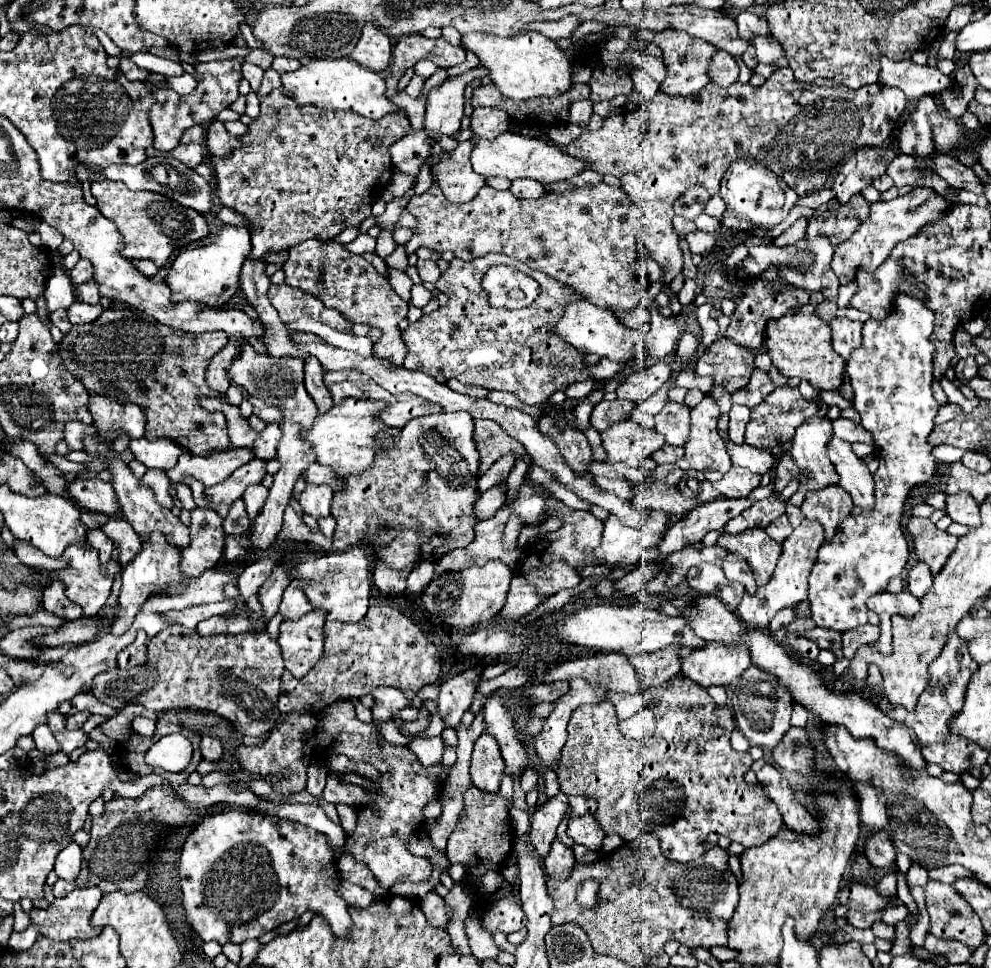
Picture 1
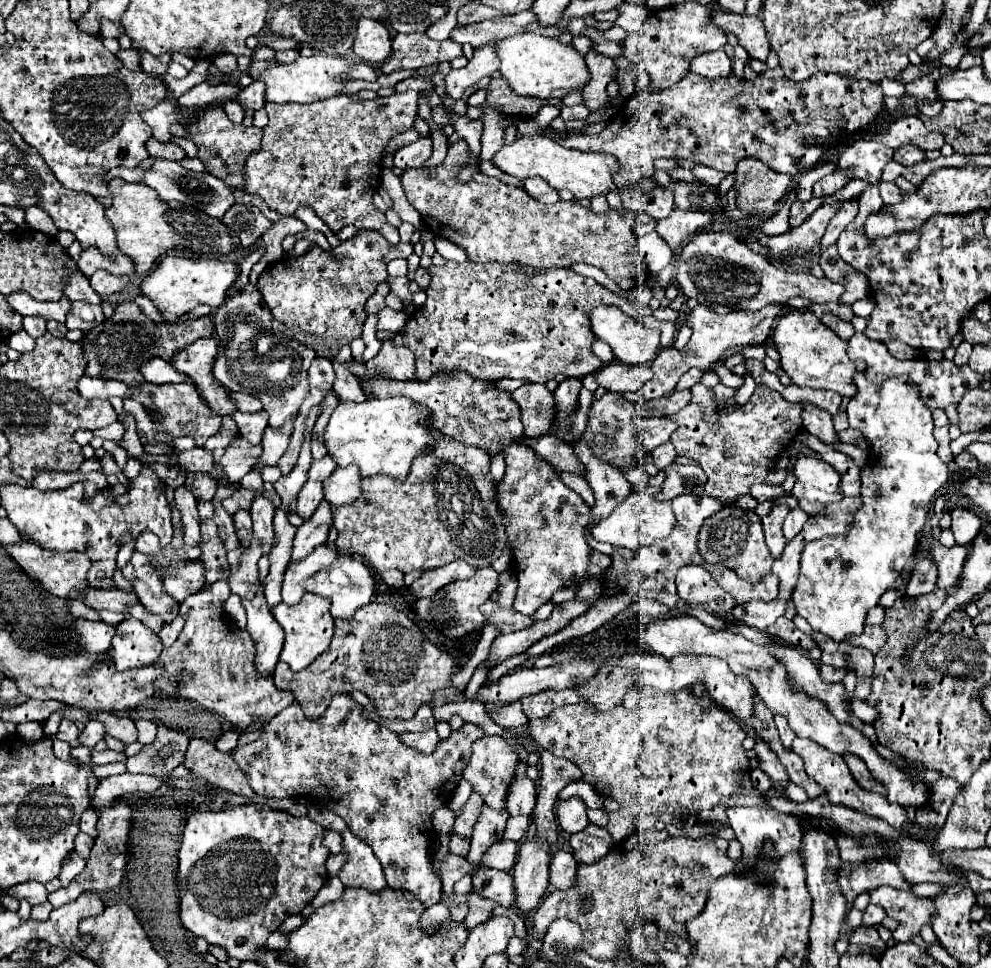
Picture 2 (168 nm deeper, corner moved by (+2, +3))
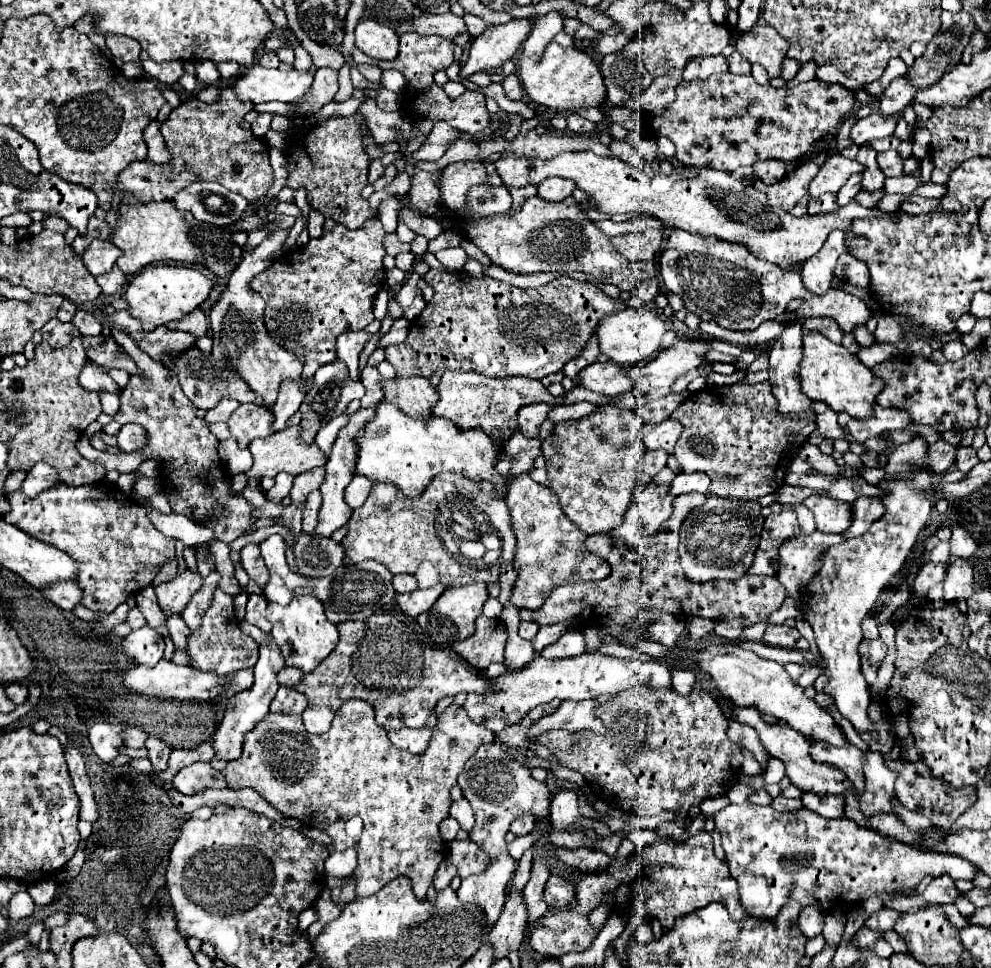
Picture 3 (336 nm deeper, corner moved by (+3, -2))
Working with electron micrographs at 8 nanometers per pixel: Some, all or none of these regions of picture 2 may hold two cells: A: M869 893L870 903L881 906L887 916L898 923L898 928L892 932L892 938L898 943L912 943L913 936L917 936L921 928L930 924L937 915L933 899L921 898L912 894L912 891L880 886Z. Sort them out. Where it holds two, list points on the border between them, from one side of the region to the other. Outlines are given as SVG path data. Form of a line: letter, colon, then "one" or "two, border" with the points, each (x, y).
A: one

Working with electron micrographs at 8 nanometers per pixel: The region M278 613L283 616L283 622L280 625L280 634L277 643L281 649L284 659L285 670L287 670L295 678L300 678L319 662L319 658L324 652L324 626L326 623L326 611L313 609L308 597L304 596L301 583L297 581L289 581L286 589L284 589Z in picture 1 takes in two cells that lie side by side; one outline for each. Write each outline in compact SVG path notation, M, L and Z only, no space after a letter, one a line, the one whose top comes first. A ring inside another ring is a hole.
M289 581L278 607L278 613L283 616L283 620L298 621L311 610L313 606L308 597L304 596L301 583Z
M313 609L298 621L281 622L277 643L285 670L295 678L307 675L323 656L325 614L326 611Z

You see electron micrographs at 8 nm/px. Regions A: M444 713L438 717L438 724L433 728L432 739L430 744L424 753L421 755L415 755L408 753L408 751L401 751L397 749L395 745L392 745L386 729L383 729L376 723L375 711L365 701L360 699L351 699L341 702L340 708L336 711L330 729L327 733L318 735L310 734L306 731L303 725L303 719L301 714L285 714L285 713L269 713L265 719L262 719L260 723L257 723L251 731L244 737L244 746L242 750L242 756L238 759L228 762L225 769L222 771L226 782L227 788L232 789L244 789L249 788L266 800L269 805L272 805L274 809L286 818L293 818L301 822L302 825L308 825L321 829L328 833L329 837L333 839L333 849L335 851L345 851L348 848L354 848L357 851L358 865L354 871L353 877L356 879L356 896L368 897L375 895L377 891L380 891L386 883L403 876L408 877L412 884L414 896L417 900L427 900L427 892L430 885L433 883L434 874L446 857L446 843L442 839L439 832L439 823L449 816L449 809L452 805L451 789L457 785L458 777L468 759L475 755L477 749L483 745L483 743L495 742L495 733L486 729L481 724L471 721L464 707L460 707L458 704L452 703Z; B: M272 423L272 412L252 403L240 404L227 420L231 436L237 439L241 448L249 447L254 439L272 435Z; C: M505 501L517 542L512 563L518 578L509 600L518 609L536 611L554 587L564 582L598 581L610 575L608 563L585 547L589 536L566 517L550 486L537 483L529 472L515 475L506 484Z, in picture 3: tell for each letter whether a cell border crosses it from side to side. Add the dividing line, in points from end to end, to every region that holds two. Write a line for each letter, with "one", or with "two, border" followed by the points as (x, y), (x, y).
A: one
B: one
C: one

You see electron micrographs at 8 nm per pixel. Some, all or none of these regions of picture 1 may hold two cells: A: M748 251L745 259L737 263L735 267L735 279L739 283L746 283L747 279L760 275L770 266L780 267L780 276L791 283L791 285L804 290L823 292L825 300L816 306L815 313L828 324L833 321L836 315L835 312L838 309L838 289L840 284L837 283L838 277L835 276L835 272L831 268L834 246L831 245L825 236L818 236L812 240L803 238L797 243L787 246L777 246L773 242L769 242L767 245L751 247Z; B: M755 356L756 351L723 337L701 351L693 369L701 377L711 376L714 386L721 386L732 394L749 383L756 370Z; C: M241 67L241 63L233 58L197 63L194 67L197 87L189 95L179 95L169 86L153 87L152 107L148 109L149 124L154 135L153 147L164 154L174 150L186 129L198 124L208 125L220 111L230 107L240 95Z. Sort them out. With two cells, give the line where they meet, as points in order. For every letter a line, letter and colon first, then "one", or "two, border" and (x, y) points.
A: one
B: one
C: one

